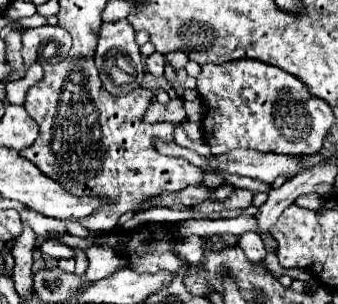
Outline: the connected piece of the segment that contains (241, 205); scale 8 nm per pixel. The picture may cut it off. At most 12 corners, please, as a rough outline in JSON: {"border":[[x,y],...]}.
{"border":[[235,189],[225,203],[225,209],[247,209],[253,201],[251,191]]}

